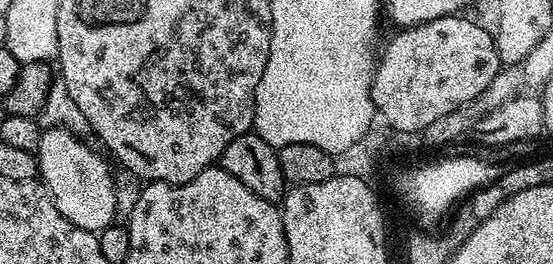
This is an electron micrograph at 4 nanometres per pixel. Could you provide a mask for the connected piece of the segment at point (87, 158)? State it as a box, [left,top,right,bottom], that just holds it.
[34,127,118,233]

